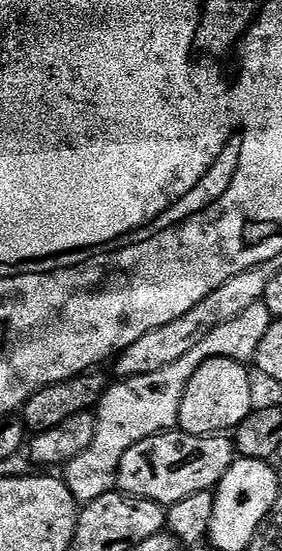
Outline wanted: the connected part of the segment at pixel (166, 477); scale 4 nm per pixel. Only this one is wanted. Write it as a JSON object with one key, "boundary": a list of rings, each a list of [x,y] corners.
{"boundary":[[[173,429],[126,449],[116,470],[116,481],[123,494],[171,505],[194,493],[215,489],[237,458],[236,444],[227,434],[191,435]]]}

